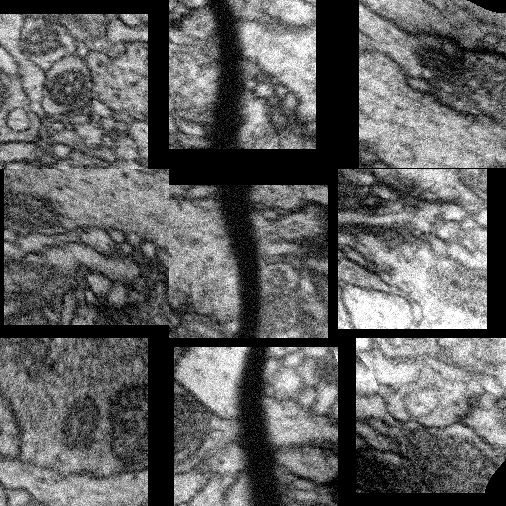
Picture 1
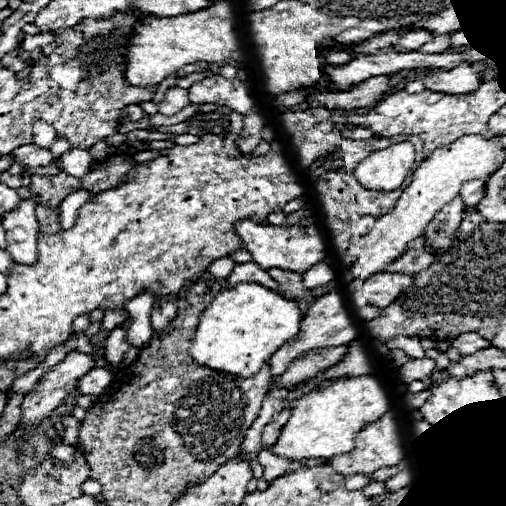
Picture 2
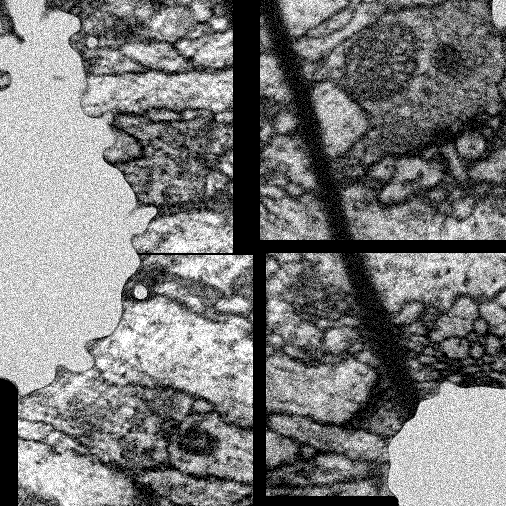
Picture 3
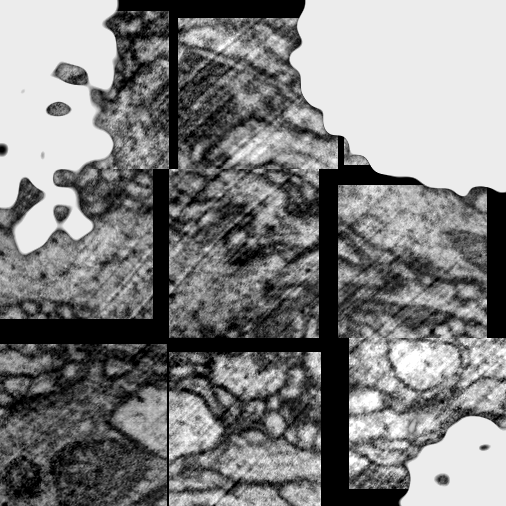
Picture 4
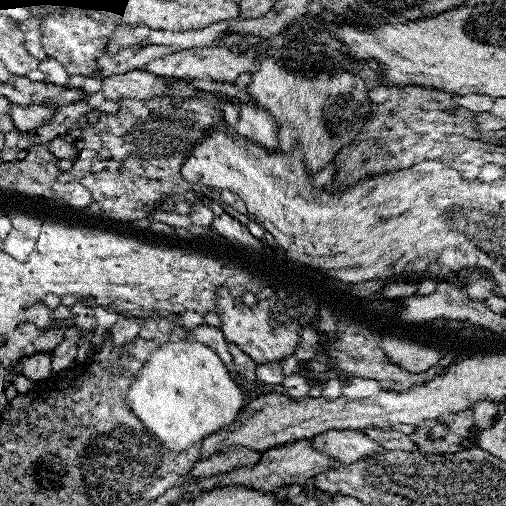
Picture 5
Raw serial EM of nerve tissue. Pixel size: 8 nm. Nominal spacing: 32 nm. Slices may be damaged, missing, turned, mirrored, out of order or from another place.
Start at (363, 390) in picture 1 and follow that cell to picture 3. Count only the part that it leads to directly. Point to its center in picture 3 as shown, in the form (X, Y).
(164, 115)

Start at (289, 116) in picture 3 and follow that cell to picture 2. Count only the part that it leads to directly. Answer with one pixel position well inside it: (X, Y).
(320, 274)

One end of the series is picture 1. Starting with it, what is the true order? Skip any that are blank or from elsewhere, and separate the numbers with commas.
1, 4, 5, 2, 3

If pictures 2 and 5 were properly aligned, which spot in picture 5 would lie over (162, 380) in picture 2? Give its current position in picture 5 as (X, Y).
(93, 405)

